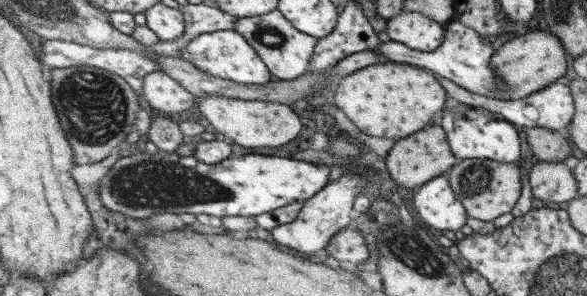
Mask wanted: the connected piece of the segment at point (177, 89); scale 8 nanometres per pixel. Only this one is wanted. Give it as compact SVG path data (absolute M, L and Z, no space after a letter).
M162 70L145 76L144 98L153 109L170 114L182 114L194 106L194 94Z

